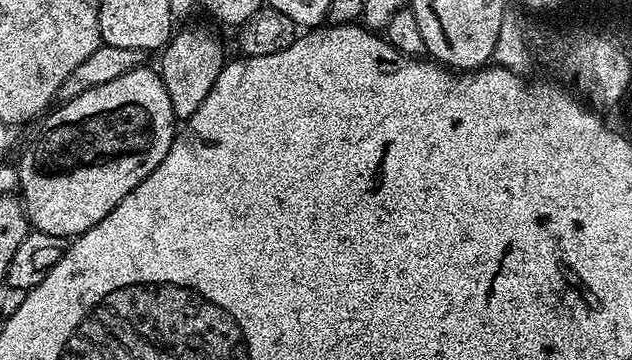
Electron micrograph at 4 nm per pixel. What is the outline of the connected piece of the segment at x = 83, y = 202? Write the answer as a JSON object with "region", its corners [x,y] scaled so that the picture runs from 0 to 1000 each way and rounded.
{"region":[[[218,186],[185,214],[185,225],[153,236],[153,247],[128,258],[128,269],[93,286],[66,333],[70,342],[63,347],[55,389],[38,414],[30,442],[27,531],[43,586],[43,617],[54,639],[101,658],[134,650],[206,531],[217,525],[217,514],[223,514],[223,503],[229,503],[229,492],[236,492],[236,481],[242,481],[255,447],[261,447],[280,372],[280,333],[274,292],[267,292],[267,258],[261,258],[258,217],[250,194],[239,189],[237,197],[236,186]]]}

